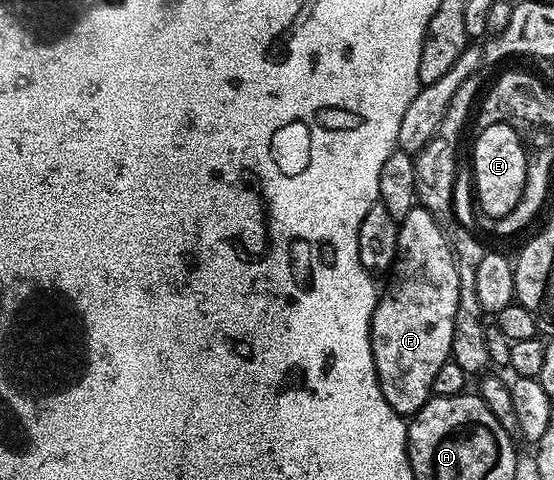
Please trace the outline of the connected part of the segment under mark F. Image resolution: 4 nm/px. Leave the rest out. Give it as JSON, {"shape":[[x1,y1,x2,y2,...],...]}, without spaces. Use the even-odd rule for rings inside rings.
{"shape":[[417,204,399,223,398,252,394,275,396,279,388,286,388,291,379,295,376,311,372,317,370,336,372,337,372,355,376,365,376,375,382,388,382,396,386,396,386,404,394,408,401,416,411,416,428,403,433,397,432,385,434,376,438,376,438,368,449,361,454,340,454,320,458,312,458,268,455,254,448,244,444,229,436,222,430,211]]}

